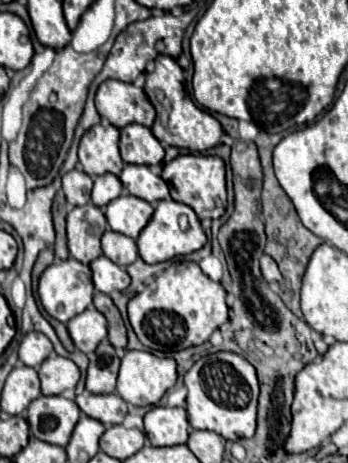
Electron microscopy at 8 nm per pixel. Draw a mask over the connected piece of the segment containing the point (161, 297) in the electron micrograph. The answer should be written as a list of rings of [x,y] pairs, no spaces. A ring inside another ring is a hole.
[[[176,261],[160,277],[156,277],[142,293],[130,299],[128,319],[148,349],[174,353],[192,345],[202,345],[212,331],[228,321],[226,291],[220,283],[202,273],[194,261]]]

